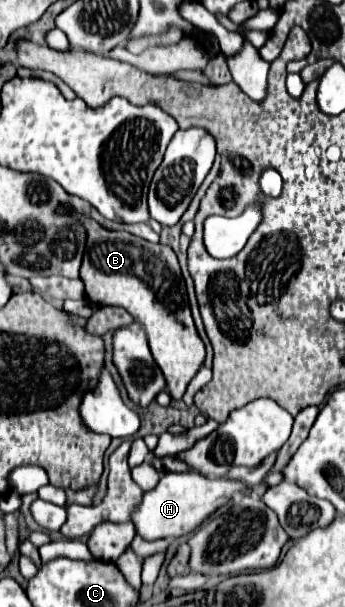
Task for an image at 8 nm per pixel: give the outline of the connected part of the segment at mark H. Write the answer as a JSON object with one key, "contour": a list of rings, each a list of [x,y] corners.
{"contour":[[[164,472],[158,486],[144,494],[144,500],[132,512],[132,522],[136,524],[136,532],[146,540],[158,538],[180,538],[184,534],[194,532],[208,516],[212,516],[218,508],[226,506],[234,494],[244,492],[248,486],[240,484],[240,480],[232,478],[204,478],[196,472]]]}

